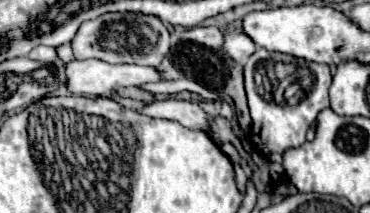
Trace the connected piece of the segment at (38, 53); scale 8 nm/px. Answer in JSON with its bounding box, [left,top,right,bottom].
[28,45,56,65]

